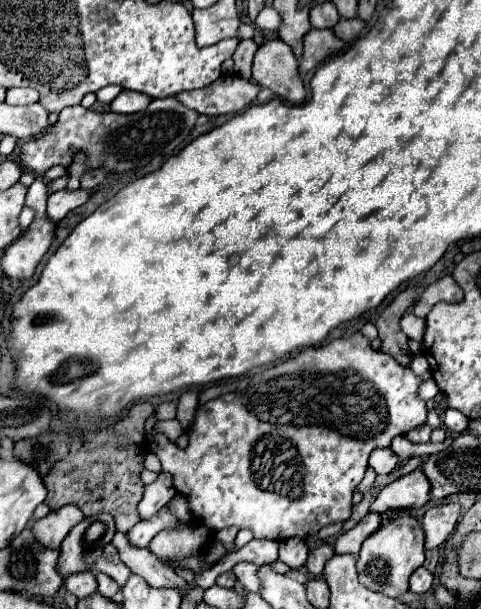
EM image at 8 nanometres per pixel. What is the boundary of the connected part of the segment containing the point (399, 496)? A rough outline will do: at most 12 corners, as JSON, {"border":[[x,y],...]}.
{"border":[[412,470],[384,486],[372,512],[420,508],[430,498],[430,482]]}

